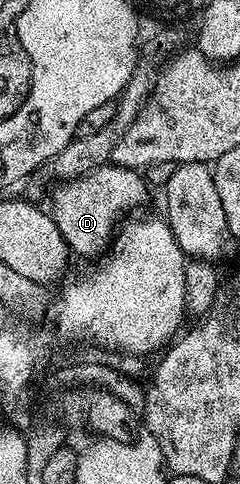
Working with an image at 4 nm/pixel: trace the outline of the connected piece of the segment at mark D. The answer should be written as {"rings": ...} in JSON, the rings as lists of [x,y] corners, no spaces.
{"rings":[[[114,163],[102,165],[72,181],[54,186],[49,212],[65,239],[68,250],[79,257],[100,256],[109,246],[117,229],[117,222],[129,211],[143,206],[151,193],[145,177],[136,169],[123,168]]]}

